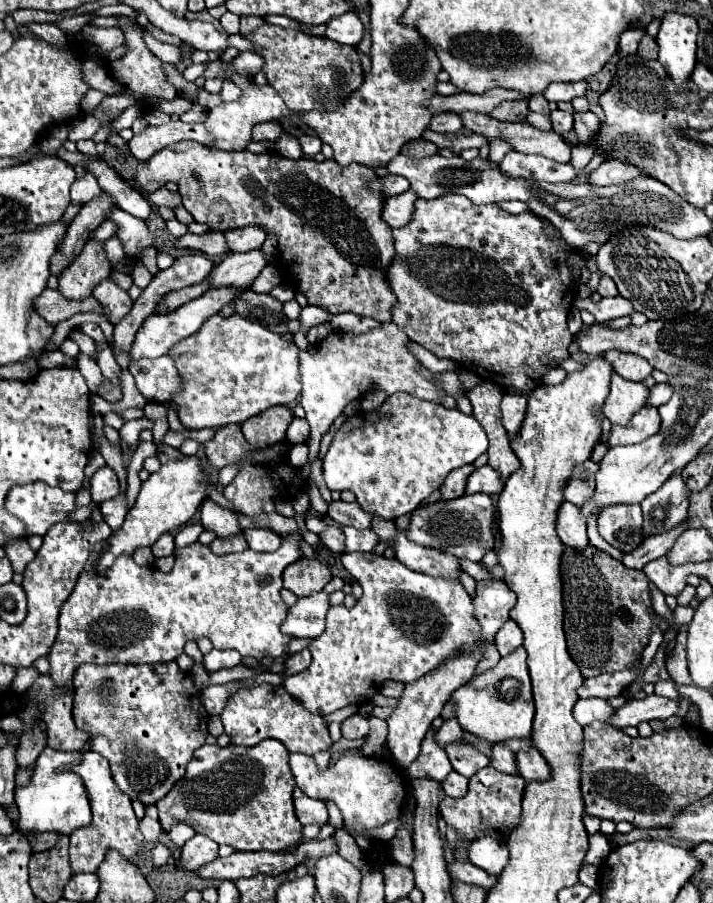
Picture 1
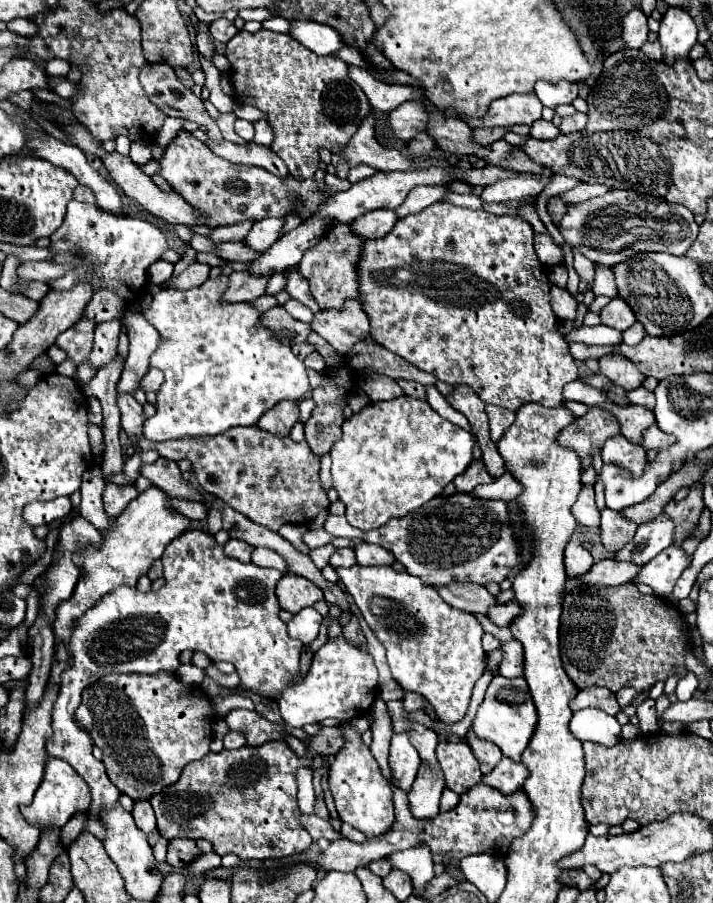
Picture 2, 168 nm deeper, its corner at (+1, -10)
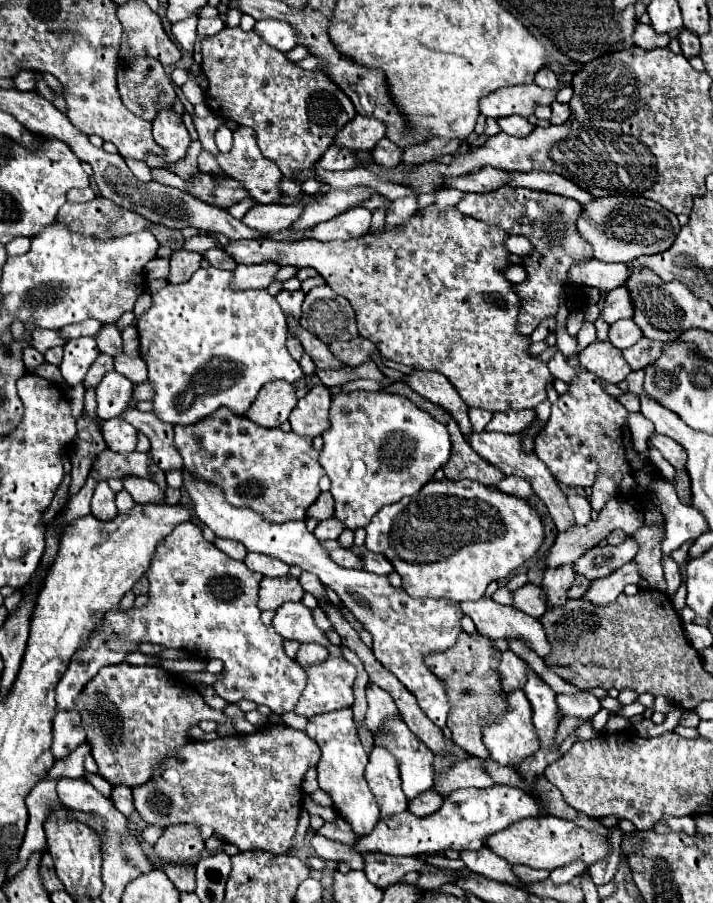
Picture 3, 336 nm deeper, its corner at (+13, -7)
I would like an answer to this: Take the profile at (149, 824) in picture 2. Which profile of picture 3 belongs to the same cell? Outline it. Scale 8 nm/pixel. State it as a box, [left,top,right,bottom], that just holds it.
[111,786,135,818]

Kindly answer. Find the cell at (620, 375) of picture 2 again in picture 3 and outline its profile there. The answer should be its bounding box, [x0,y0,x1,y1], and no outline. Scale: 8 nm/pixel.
[579,342,631,384]

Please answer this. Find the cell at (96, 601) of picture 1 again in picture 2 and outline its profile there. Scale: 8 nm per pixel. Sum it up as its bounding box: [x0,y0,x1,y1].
[47,529,303,839]

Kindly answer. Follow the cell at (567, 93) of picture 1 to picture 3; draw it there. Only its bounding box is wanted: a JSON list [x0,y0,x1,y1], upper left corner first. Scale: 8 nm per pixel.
[535,68,559,90]

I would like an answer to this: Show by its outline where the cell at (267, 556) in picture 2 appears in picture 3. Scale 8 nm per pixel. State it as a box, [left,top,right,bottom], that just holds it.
[243,552,289,576]

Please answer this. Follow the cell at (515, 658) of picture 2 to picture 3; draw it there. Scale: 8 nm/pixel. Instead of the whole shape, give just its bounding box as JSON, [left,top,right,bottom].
[499,650,527,692]

